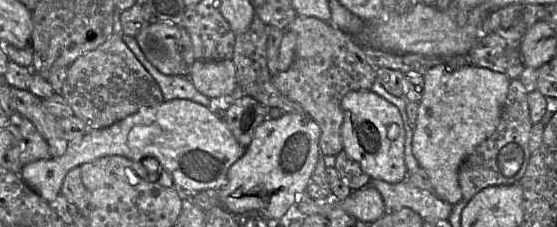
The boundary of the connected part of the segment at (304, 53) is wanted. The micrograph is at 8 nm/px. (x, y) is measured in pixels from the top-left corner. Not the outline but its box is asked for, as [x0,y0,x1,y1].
[273,16,376,156]

